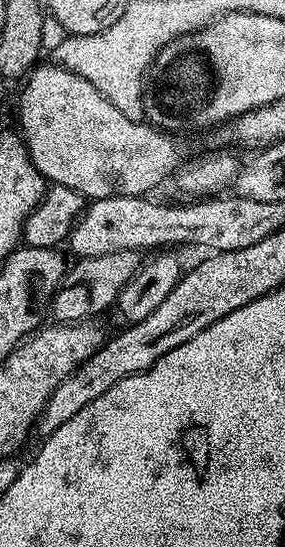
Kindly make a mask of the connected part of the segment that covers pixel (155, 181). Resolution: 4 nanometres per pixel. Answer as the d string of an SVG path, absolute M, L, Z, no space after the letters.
M52 61L45 62L34 67L20 84L17 119L21 122L19 134L29 150L30 161L50 184L75 189L89 201L116 195L145 197L182 166L186 156L184 145L177 140L180 138L148 122L123 117L123 113L119 113L119 109L115 109L115 105L111 105L95 85L91 85L91 81L83 81L83 77Z

